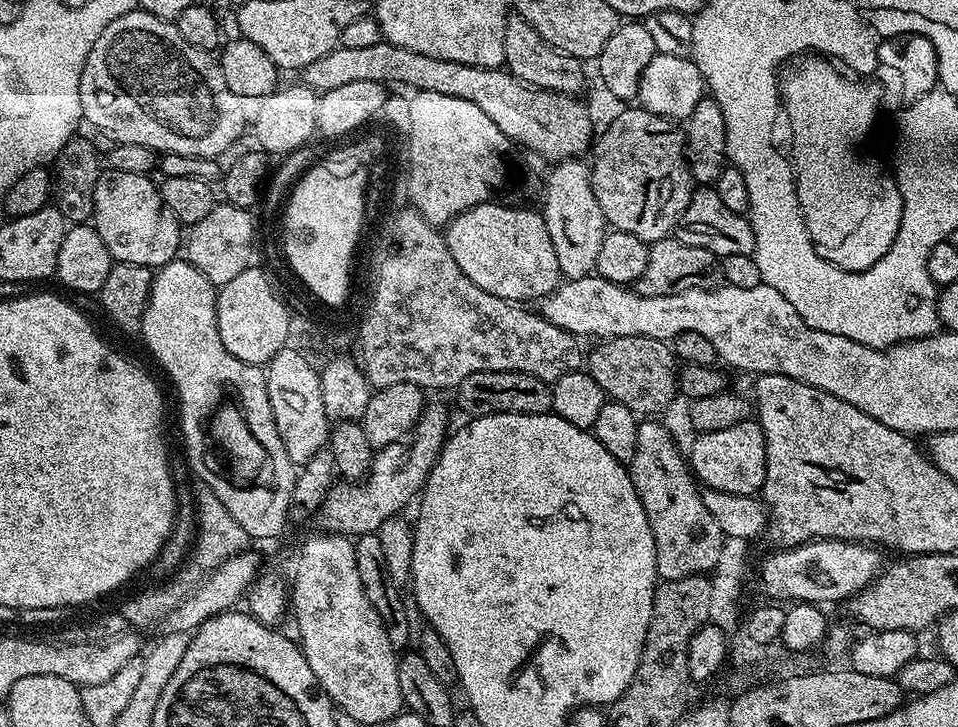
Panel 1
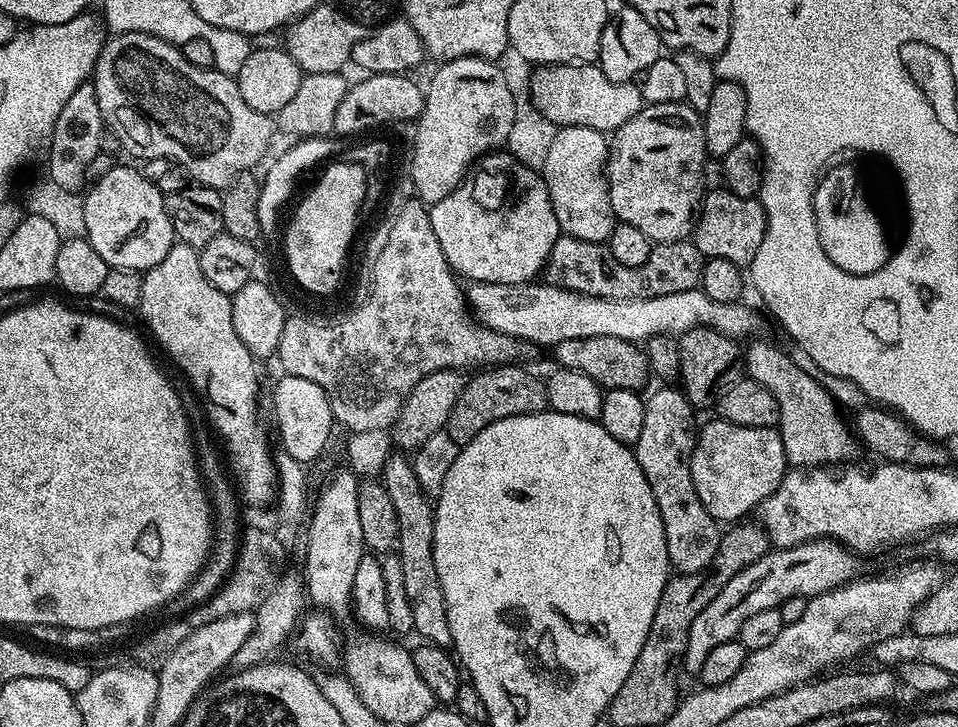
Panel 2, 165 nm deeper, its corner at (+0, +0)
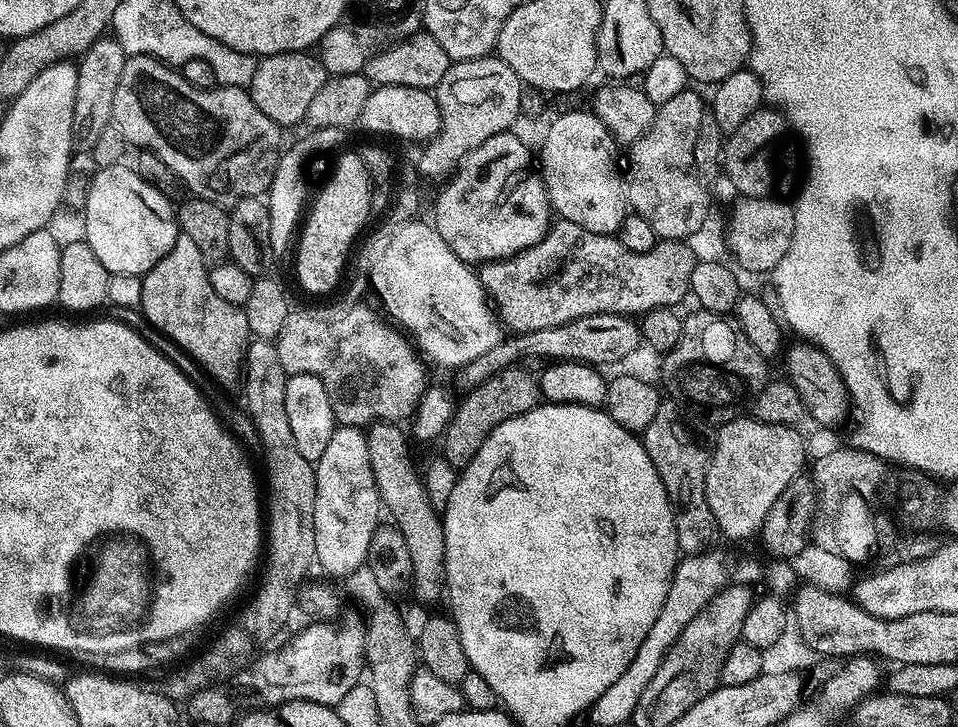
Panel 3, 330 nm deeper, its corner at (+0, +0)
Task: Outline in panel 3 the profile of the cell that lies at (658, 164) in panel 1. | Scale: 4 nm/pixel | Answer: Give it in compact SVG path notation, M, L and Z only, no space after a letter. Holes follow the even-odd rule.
M686 87L674 94L670 102L659 105L650 130L630 145L628 168L626 164L628 202L631 211L654 226L661 240L684 240L710 216L710 188L700 181L696 173L698 161L694 158L694 144L706 113L706 100L695 90L695 87Z

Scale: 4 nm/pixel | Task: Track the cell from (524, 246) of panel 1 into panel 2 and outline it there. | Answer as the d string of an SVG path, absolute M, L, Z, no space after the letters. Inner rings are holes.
M504 150L489 152L487 156L481 156L480 159L472 165L464 181L460 183L454 191L450 194L446 194L446 198L442 198L438 203L428 208L428 217L430 218L430 226L434 226L434 235L438 238L438 246L442 246L442 254L446 254L446 262L452 267L452 271L457 277L477 284L481 284L482 282L527 284L535 281L537 277L543 273L544 267L548 264L550 254L554 250L554 242L562 234L560 223L554 214L554 206L550 202L550 194L548 193L548 187L546 186L543 175L541 175L537 169L518 162Z

